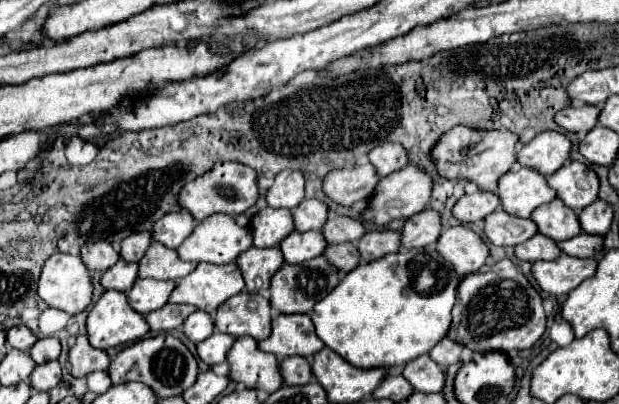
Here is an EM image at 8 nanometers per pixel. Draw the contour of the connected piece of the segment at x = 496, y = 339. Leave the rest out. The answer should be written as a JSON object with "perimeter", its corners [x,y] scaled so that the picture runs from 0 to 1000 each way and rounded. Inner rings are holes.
{"perimeter":[[[809,641],[777,671],[754,681],[738,720],[725,834],[761,869],[842,869],[861,859],[880,824],[880,775],[874,730],[851,696],[842,666],[822,641]]]}

